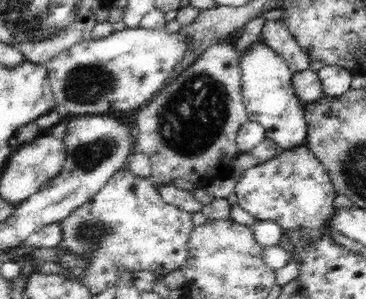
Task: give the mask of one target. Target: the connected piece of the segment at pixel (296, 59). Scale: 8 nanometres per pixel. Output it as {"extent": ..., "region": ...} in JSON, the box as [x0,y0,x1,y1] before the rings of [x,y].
{"extent":[260,22,313,73],"region":[[[266,22],[260,36],[263,37],[265,45],[269,45],[277,55],[287,61],[294,73],[309,69],[313,60],[303,54],[303,47],[291,38],[291,33],[289,34],[287,26],[283,26],[283,22]]]}

